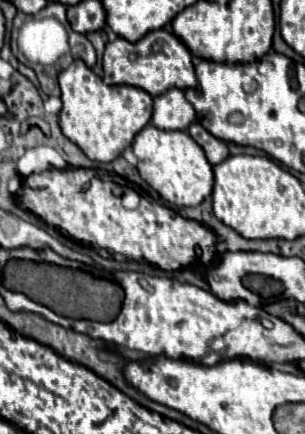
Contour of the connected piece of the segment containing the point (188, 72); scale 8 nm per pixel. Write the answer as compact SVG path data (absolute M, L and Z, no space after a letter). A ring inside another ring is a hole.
M168 29L150 31L136 43L130 43L122 37L116 37L106 45L104 51L104 83L106 85L134 85L144 89L150 95L162 95L168 89L190 89L196 87L196 75L192 65L192 53L188 47Z

